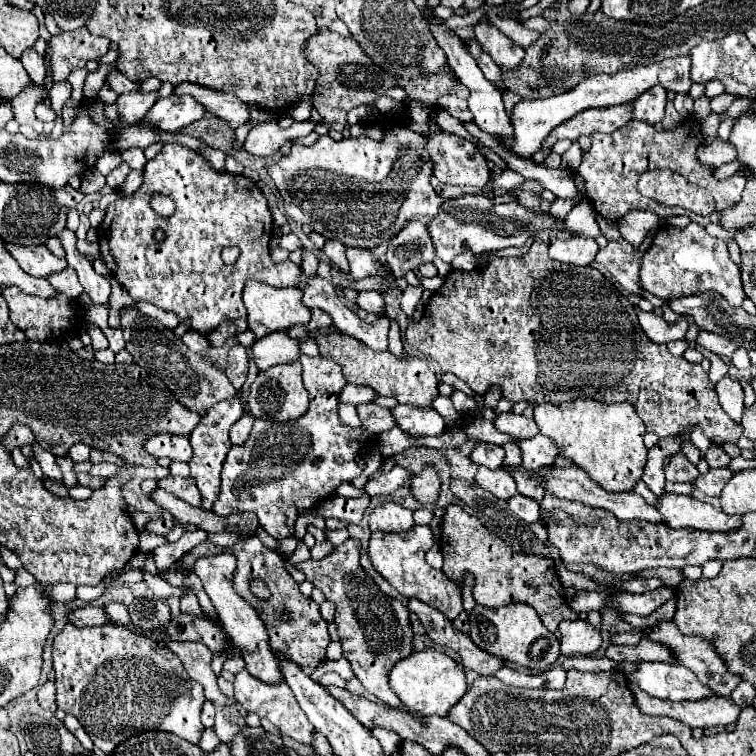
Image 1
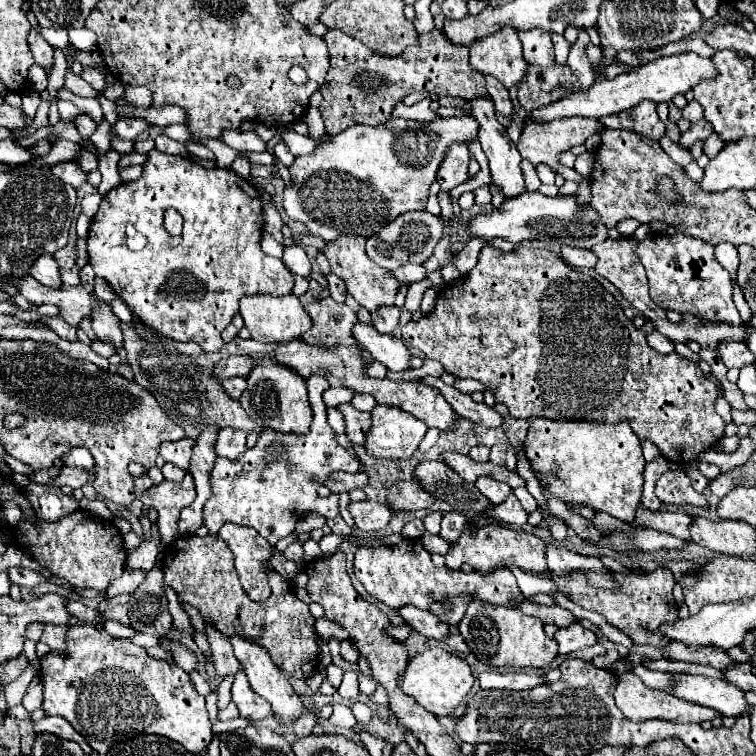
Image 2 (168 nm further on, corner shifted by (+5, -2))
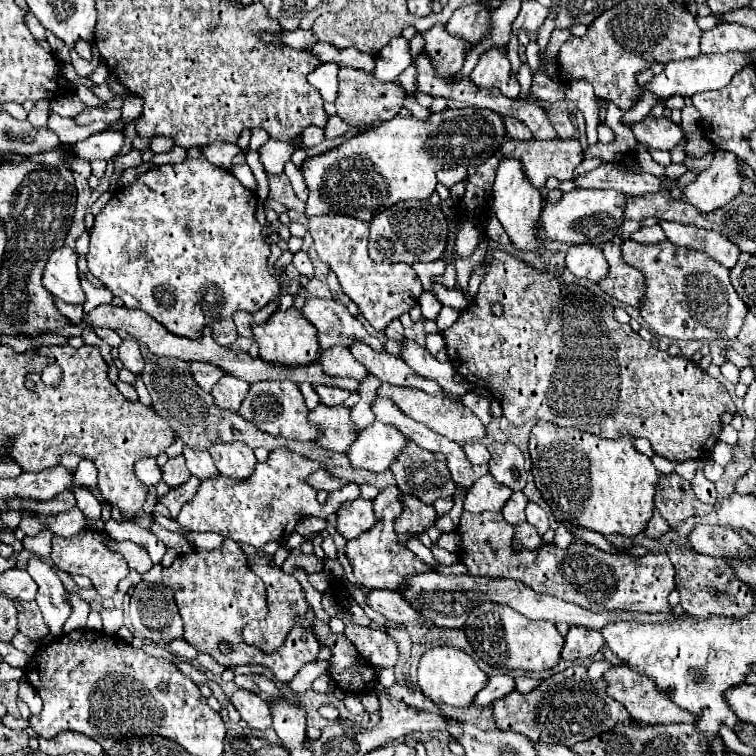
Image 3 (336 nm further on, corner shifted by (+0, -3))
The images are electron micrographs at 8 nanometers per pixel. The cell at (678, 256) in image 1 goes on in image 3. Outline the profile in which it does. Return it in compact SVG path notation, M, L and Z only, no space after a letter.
M624 240L622 260L644 274L646 290L640 302L640 316L652 332L672 340L734 340L746 318L746 304L734 292L728 270L702 252L690 252L670 242L642 248Z

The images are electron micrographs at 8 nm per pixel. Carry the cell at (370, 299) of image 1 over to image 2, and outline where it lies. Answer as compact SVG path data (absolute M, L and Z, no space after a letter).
M381 305L377 311L371 313L371 319L373 319L373 325L381 333L391 333L397 327L397 323L399 323L399 309Z

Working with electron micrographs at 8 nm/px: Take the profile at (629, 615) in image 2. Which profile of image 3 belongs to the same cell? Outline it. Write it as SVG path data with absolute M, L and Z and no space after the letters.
M462 510L460 524L456 532L462 536L460 540L460 560L466 566L468 574L472 576L502 576L502 578L512 578L518 582L524 582L530 586L534 592L540 594L552 594L564 602L578 604L580 608L592 610L592 612L602 612L604 610L632 610L632 612L670 612L668 606L668 594L674 590L674 566L670 564L670 558L666 554L646 554L640 558L626 556L626 554L610 554L594 544L574 538L574 542L568 548L558 548L554 544L544 544L536 550L516 554L508 546L508 536L512 536L512 524L504 520L500 512L482 512L482 514L472 514L468 510Z

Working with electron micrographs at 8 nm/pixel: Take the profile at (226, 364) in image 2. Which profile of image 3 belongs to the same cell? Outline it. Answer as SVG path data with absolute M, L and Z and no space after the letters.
M188 362L190 366L190 374L192 378L196 380L196 384L204 390L204 392L210 392L212 386L218 382L218 378L224 376L224 372L220 368L214 368L210 364L194 364L194 362Z

